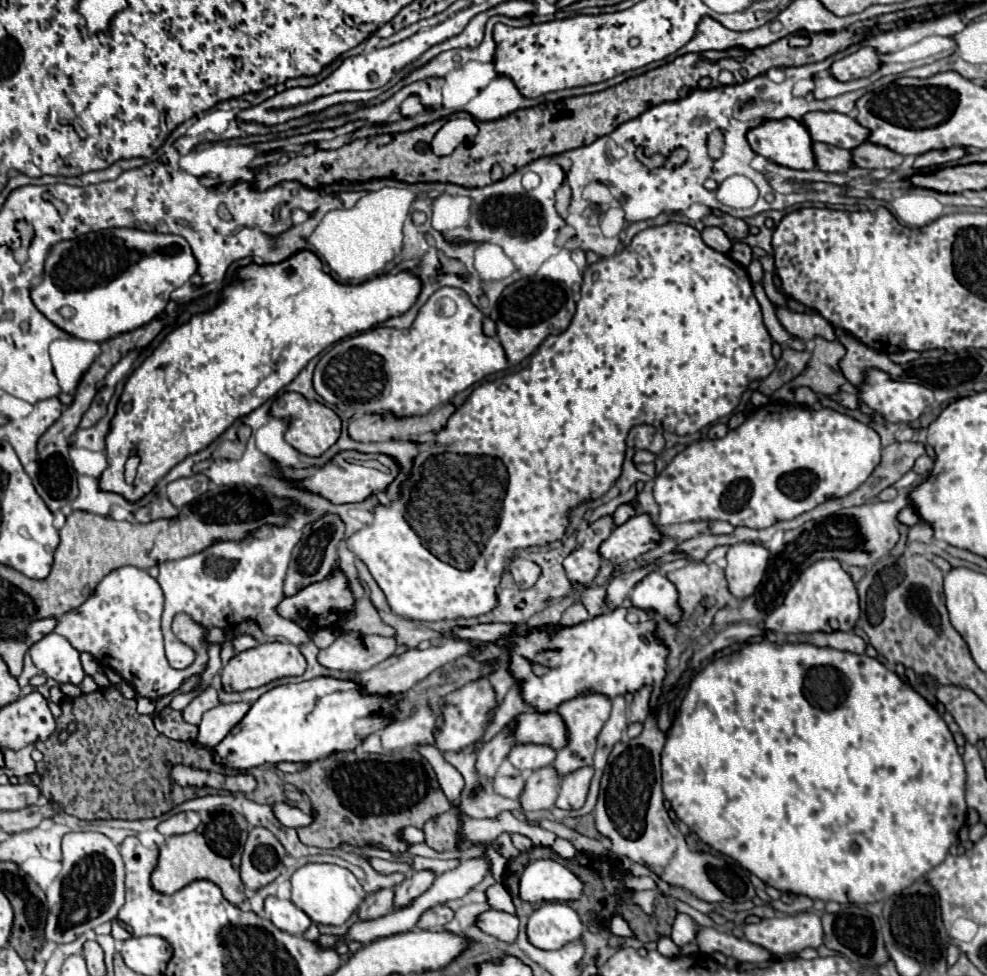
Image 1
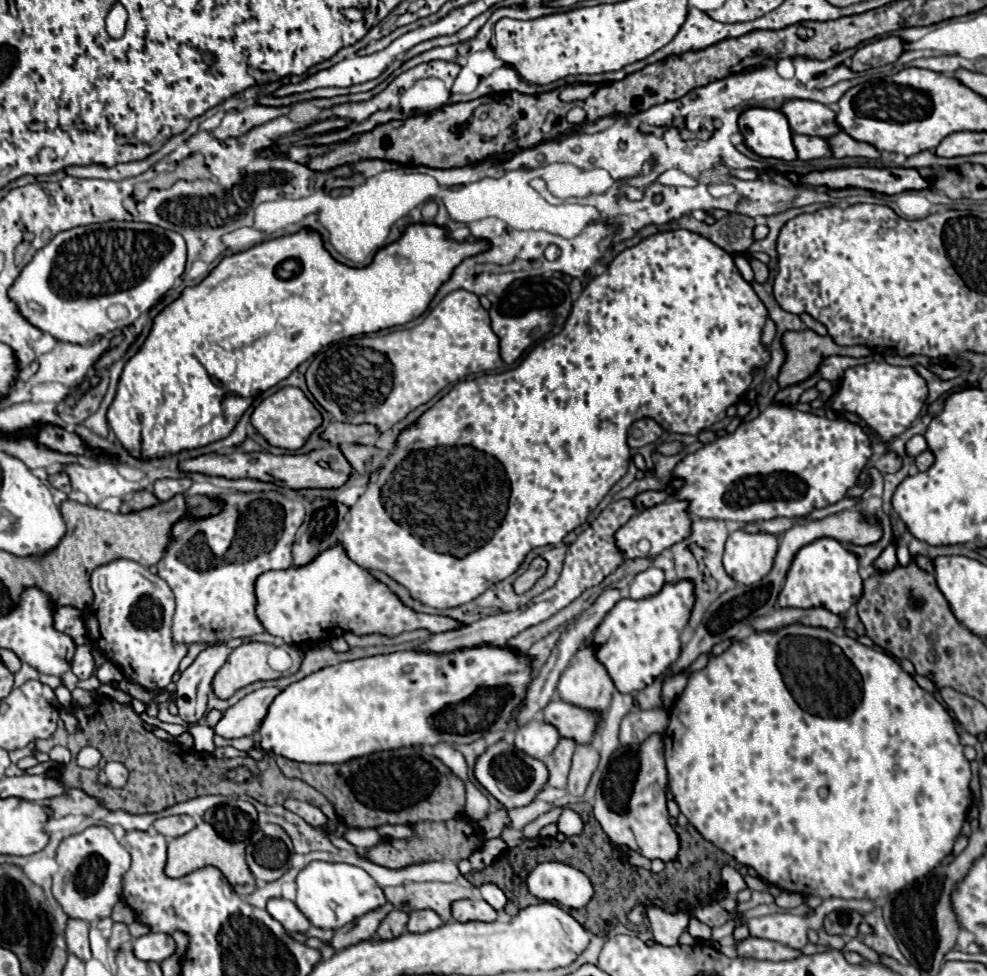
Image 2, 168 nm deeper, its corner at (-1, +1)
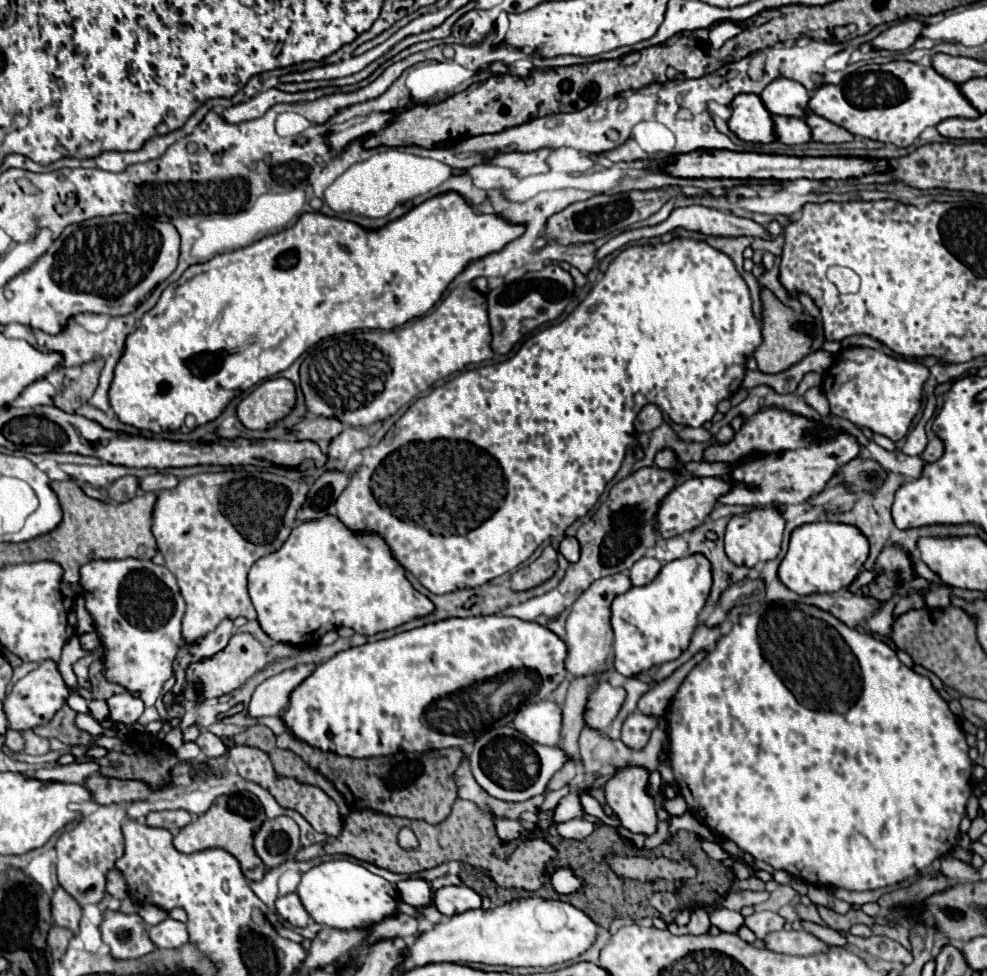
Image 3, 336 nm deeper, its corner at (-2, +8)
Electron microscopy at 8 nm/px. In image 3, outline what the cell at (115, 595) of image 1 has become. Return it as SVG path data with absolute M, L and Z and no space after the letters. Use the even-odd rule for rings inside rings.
M91 560L81 568L81 594L85 598L89 614L93 616L95 630L101 636L107 680L125 686L129 692L139 690L141 700L147 706L153 706L155 700L161 696L165 680L173 676L171 666L183 644L181 618L185 612L185 602L175 576L165 566L157 566L151 560Z

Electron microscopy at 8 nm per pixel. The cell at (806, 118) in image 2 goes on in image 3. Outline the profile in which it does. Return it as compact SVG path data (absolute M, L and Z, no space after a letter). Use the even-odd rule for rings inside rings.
M787 78L773 80L761 92L761 100L769 108L771 114L793 116L793 118L799 118L799 120L807 118L809 92L803 84L797 84L793 80L787 80Z

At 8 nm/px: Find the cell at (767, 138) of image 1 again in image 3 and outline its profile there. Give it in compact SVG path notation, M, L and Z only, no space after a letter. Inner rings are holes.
M739 94L731 102L729 128L745 142L769 144L777 140L771 112L757 94Z

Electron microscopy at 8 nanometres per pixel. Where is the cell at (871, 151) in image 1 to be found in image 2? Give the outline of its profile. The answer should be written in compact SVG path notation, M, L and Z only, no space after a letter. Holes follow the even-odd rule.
M842 131L836 133L836 135L830 135L826 139L826 143L828 143L830 151L834 153L834 157L868 157L868 159L878 159L880 157L878 149L874 149L870 143L856 141Z

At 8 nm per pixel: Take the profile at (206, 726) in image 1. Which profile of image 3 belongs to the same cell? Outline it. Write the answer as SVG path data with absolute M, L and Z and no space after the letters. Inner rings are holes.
M297 666L261 682L251 696L247 716L255 720L261 716L281 716L281 712L285 712L289 704L291 690L299 686L313 668L315 666Z

